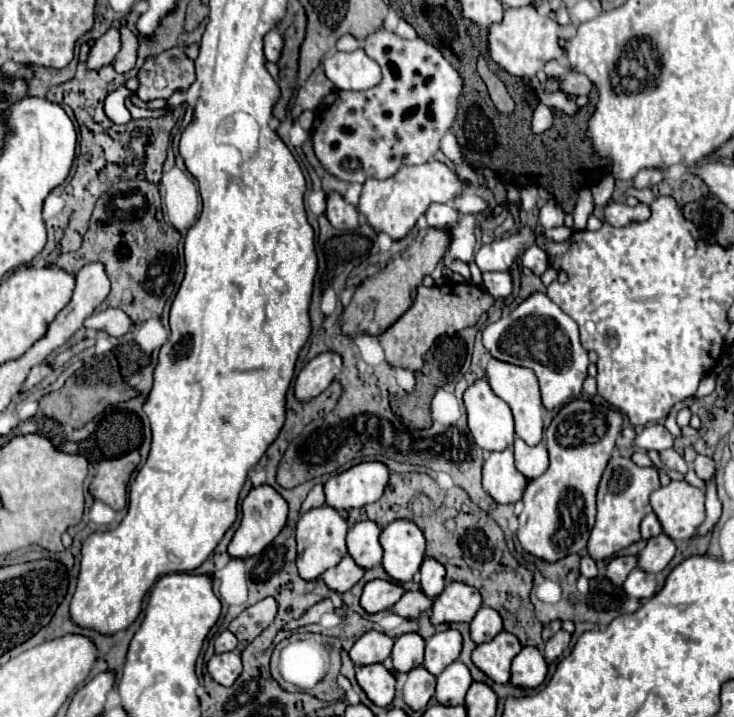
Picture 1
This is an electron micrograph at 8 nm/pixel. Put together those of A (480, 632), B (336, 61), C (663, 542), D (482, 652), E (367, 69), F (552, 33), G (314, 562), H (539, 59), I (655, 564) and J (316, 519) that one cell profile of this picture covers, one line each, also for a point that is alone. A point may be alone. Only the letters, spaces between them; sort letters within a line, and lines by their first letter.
A
B E
C I
D
F H
G J

